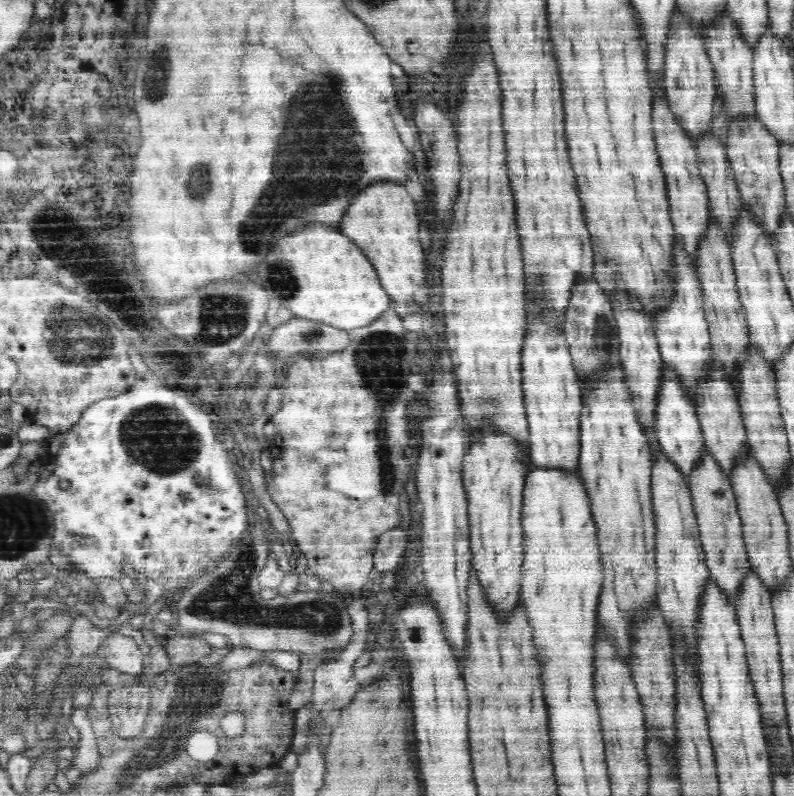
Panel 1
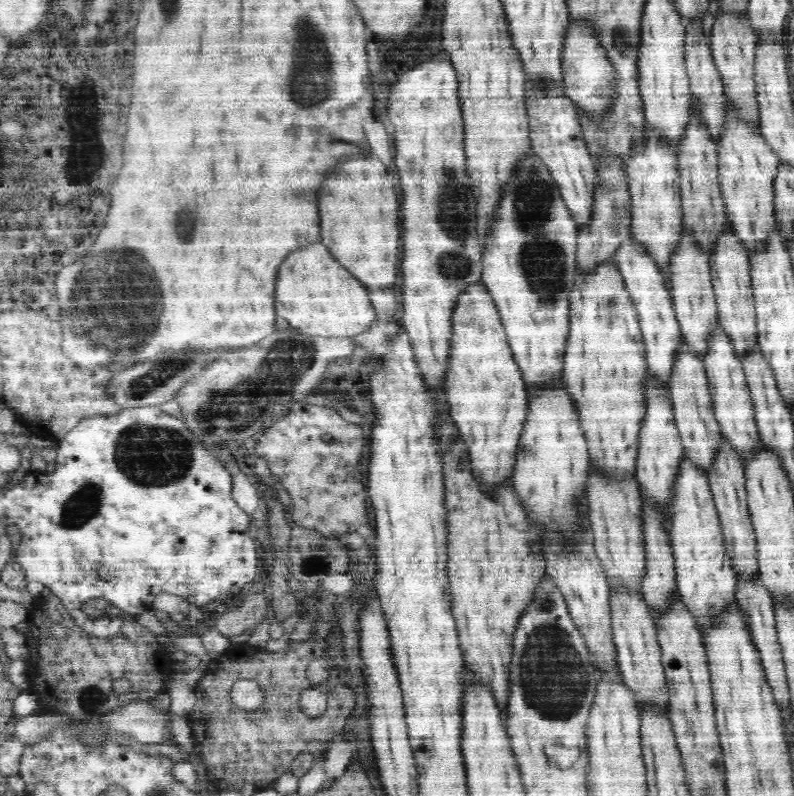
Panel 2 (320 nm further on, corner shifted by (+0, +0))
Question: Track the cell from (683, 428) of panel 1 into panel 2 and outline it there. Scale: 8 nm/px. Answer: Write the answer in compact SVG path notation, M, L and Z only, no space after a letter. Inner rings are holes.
M626 240L616 250L612 259L617 263L622 273L625 287L629 292L630 299L634 303L636 316L639 320L641 334L645 344L645 355L648 363L647 372L662 381L662 388L668 391L667 380L669 379L675 354L681 347L683 336L675 315L673 300L670 290L664 284L664 276L660 274L660 267L644 249L634 240Z

